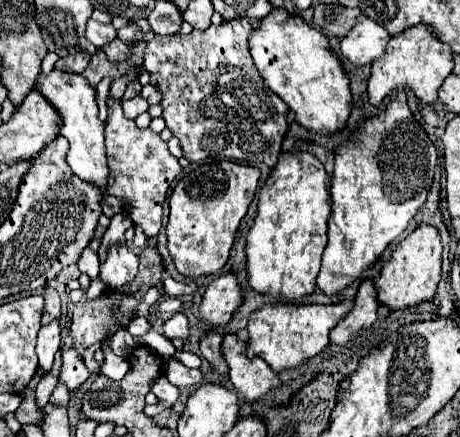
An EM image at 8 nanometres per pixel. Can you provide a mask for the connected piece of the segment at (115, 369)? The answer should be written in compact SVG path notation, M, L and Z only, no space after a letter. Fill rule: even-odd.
M112 335L106 337L102 342L101 348L105 360L100 367L100 371L112 380L118 381L126 375L127 371L129 371L129 364L124 358L118 357L112 352L110 349L110 337L112 337Z

